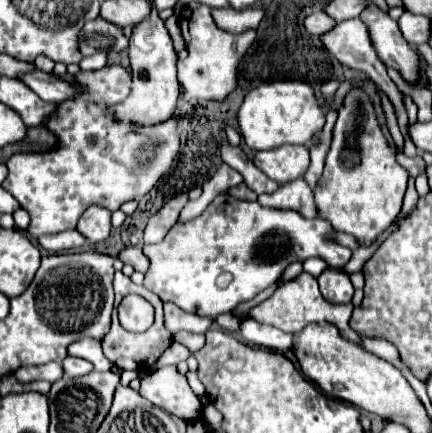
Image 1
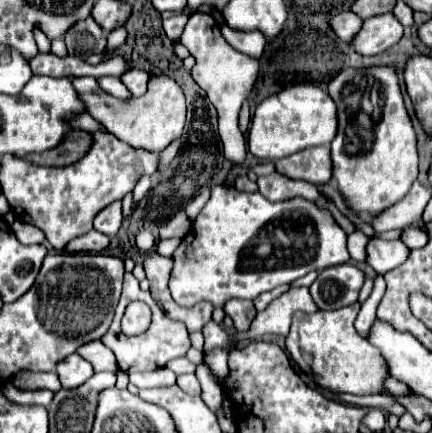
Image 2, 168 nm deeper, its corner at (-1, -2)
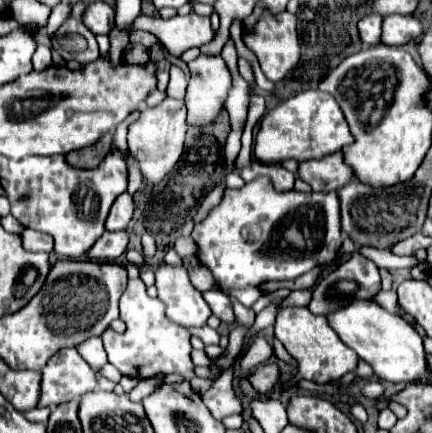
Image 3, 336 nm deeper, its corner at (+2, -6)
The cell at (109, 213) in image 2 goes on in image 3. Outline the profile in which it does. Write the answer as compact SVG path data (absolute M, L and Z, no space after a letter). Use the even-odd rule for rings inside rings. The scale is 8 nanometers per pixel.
M124 192L112 204L110 216L106 220L106 230L110 230L110 232L126 230L128 222L132 220L132 214L134 214L134 198L128 192Z

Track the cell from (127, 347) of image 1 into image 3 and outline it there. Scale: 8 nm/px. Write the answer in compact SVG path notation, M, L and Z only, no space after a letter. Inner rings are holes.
M140 278L128 280L128 288L120 298L120 320L126 324L126 332L116 334L106 330L102 338L108 352L108 362L116 366L124 376L142 380L152 378L154 374L180 374L186 380L196 376L190 358L190 332L166 318L164 304L158 298L150 298L146 294L146 286Z

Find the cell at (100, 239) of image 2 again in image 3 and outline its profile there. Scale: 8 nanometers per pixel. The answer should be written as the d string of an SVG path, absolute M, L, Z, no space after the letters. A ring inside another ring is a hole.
M104 232L92 246L88 258L92 260L116 260L128 248L128 232Z

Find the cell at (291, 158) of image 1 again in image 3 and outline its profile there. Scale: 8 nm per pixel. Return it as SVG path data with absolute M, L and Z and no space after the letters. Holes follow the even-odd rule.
M342 152L330 154L328 158L320 160L306 160L300 164L298 174L304 182L312 186L314 192L340 190L340 186L346 186L350 180L354 180L354 174L344 162Z

